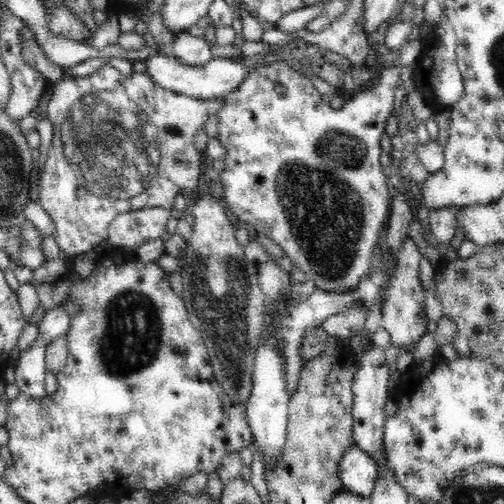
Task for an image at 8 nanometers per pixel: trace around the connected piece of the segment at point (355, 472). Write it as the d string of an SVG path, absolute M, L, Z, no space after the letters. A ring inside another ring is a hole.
M359 446L348 448L339 461L339 482L344 493L352 497L371 497L378 478L378 465Z

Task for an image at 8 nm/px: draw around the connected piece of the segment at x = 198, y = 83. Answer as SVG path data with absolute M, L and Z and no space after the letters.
M157 51L143 62L146 74L154 84L169 92L196 98L199 101L221 101L242 86L242 82L249 77L252 67L246 63L236 62L232 58L215 57L204 66L188 66L178 61L174 55L165 56Z

